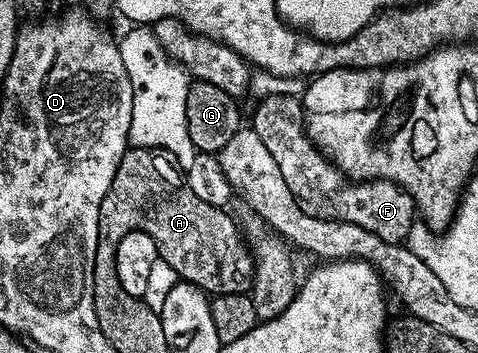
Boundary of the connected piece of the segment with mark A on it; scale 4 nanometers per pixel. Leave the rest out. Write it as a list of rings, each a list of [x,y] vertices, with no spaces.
[[[129,147],[119,162],[110,190],[103,197],[98,216],[98,247],[95,248],[97,275],[111,275],[116,248],[124,235],[144,231],[154,240],[157,257],[176,270],[179,279],[199,287],[209,295],[248,294],[252,289],[252,256],[242,237],[235,217],[227,210],[199,199],[186,180],[185,171],[164,150]]]

